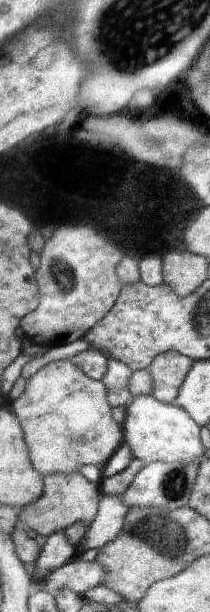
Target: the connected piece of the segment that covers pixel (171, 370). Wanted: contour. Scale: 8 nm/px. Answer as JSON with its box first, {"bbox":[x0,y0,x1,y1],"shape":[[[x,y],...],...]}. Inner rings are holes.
{"bbox":[148,352,192,403],"shape":[[[179,352],[160,354],[148,368],[153,378],[152,396],[163,403],[176,401],[183,383],[191,372],[192,363],[187,356]]]}

